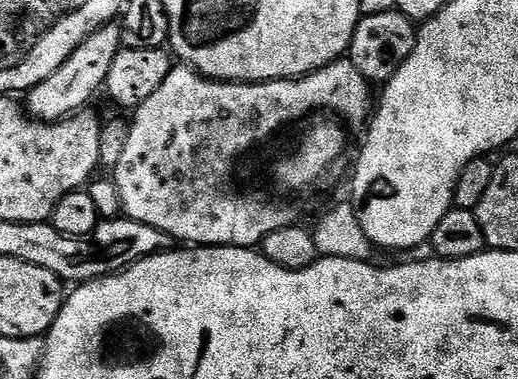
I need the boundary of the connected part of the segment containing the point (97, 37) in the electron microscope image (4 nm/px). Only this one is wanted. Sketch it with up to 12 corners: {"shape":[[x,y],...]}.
{"shape":[[119,26],[94,30],[25,109],[40,122],[78,114],[107,85]]}

